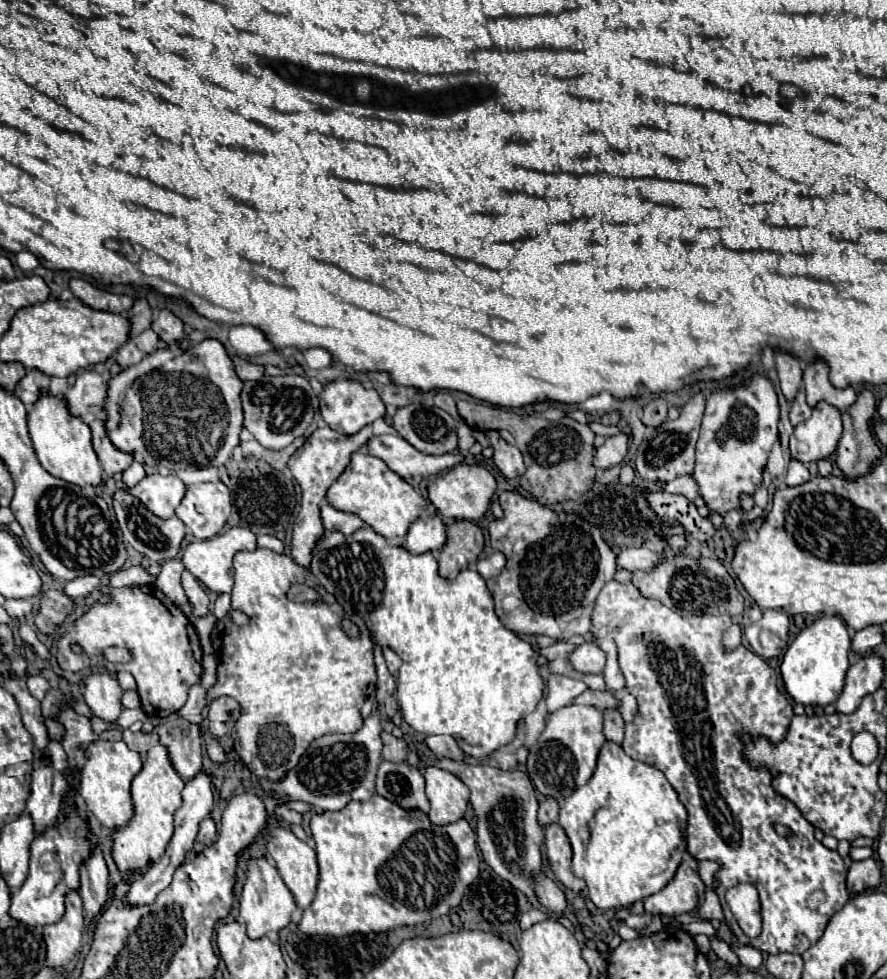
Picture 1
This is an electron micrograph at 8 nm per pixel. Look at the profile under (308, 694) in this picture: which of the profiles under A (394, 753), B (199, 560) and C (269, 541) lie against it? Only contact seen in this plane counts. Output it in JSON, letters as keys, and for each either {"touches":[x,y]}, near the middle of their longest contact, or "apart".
{"A":"apart","B":{"touches":[231,564]},"C":{"touches":[271,550]}}

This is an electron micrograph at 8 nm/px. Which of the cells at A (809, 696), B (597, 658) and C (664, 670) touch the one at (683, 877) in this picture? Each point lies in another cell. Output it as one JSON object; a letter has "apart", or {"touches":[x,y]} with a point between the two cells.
{"A":"apart","B":"apart","C":{"touches":[693,857]}}

